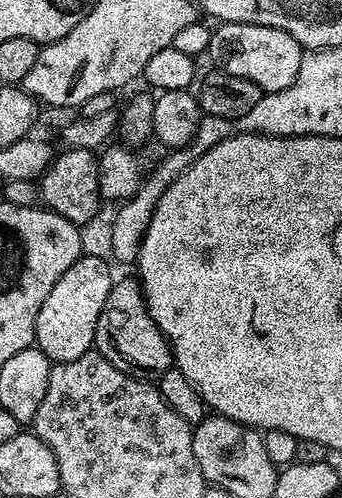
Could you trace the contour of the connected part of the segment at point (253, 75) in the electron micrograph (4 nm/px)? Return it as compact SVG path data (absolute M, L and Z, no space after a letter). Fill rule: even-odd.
M221 22L212 31L207 57L213 58L217 62L215 65L230 76L253 81L263 93L277 94L294 84L294 76L298 76L298 68L302 65L305 53L298 40L294 40L290 32L282 32L282 28Z

